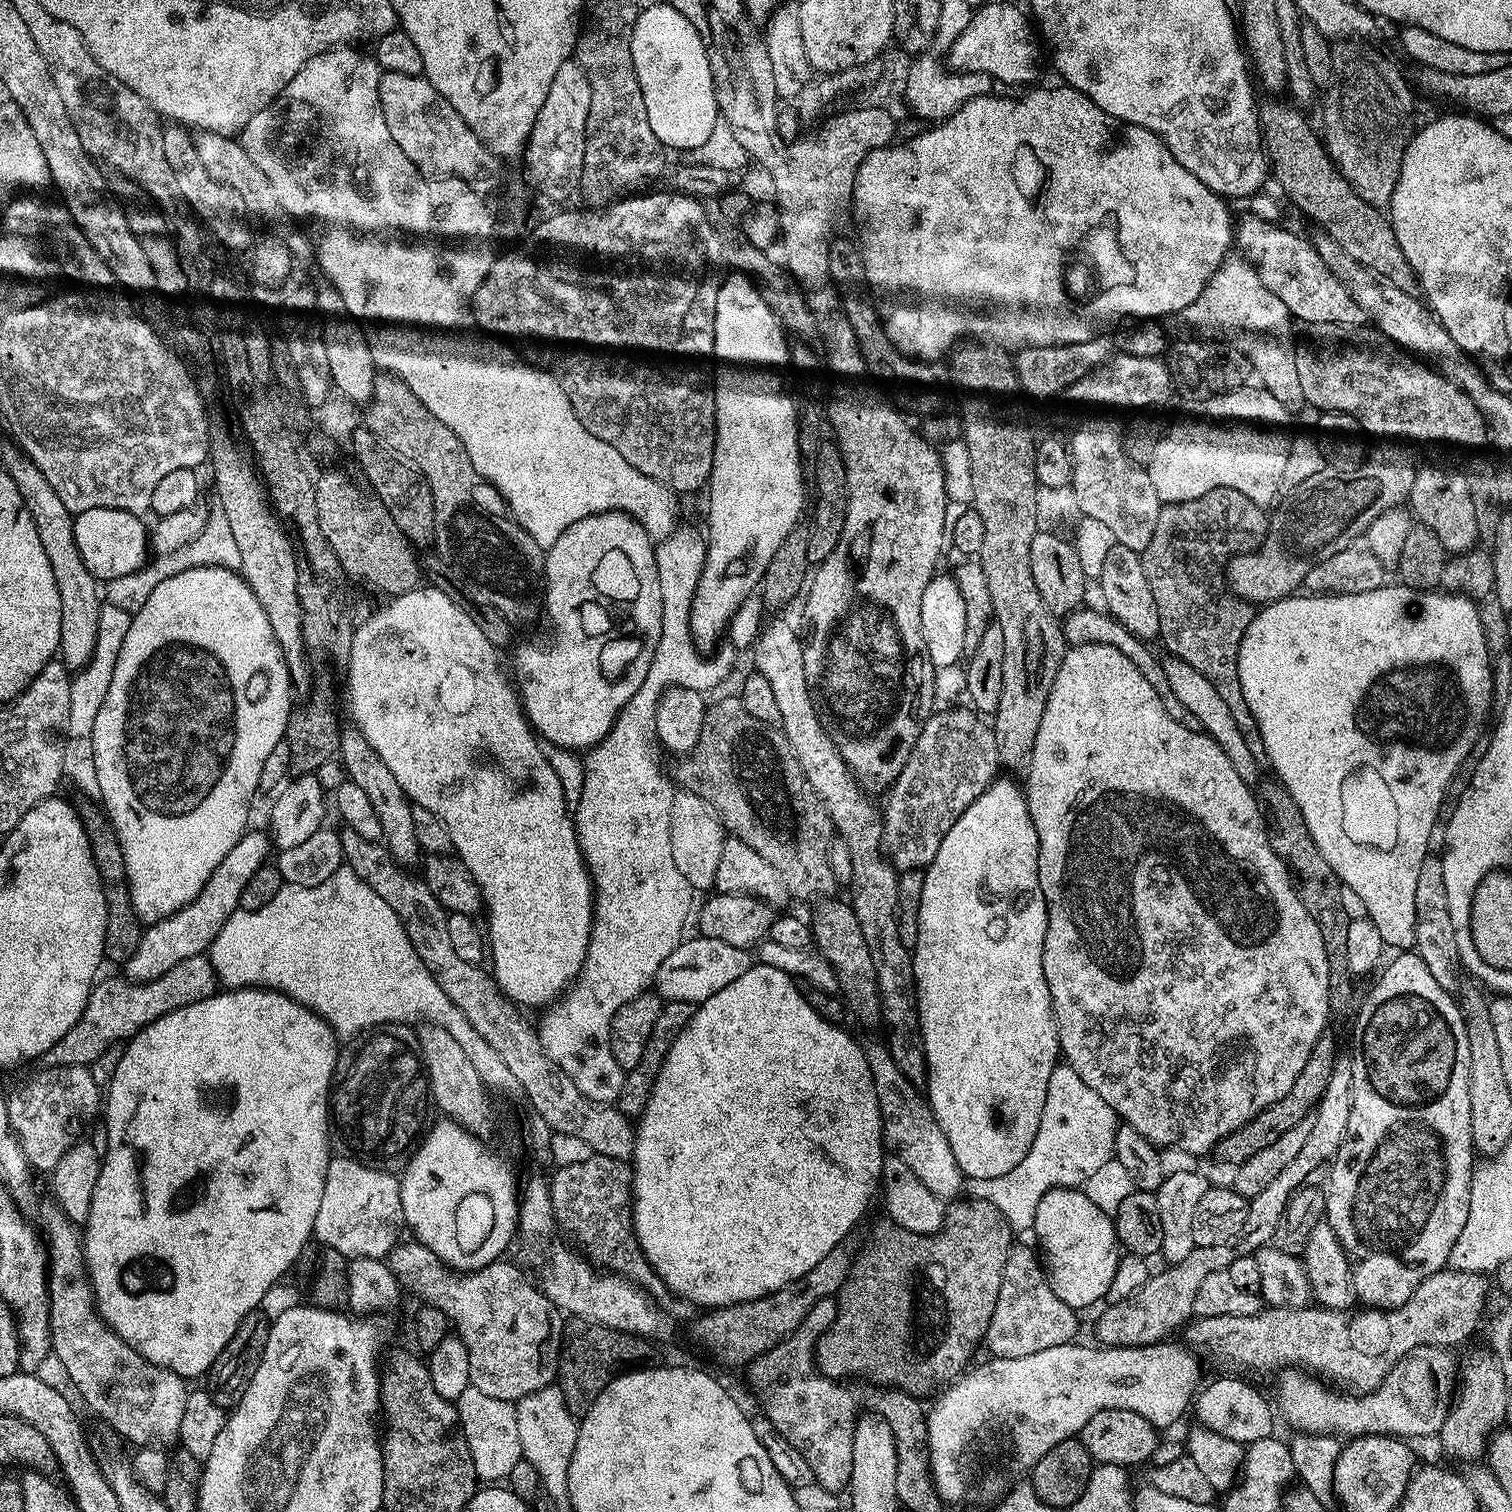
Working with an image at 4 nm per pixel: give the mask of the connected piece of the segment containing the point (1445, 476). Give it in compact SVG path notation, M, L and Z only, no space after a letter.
M1423 468L1417 471L1414 486L1408 495L1410 511L1423 527L1434 530L1445 553L1467 552L1478 540L1478 521L1474 519L1474 502L1464 472L1452 468Z

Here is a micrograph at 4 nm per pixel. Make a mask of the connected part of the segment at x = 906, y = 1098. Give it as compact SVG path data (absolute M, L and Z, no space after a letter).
M883 1043L876 1044L873 1048L869 1047L867 1054L870 1074L874 1078L874 1090L878 1094L878 1106L887 1151L902 1162L906 1162L906 1166L914 1170L914 1175L922 1181L922 1186L926 1186L926 1190L930 1190L930 1194L934 1194L941 1202L955 1201L961 1195L966 1177L961 1172L958 1162L954 1162L954 1150L950 1150L950 1142L946 1142L946 1134L942 1134L942 1126L938 1126L927 1099L908 1081L906 1074L898 1070L897 1063L894 1062L894 1058L890 1056Z

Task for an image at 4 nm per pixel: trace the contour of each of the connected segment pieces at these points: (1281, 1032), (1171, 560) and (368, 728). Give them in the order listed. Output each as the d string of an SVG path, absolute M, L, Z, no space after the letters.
M1078 644L1065 651L1062 666L1058 666L1058 678L1054 678L1054 686L1050 690L1050 698L1046 702L1046 711L1042 713L1042 723L1038 725L1038 738L1034 738L1033 757L1030 758L1026 779L1028 779L1028 784L1023 785L1024 797L1028 800L1030 818L1034 822L1034 830L1038 834L1040 843L1038 882L1042 886L1042 894L1048 911L1046 942L1042 946L1042 968L1046 974L1046 986L1050 990L1052 1013L1056 1016L1056 1036L1060 1039L1063 1059L1077 1072L1078 1078L1082 1078L1082 1082L1086 1082L1086 1086L1090 1086L1090 1090L1094 1090L1100 1097L1106 1098L1108 1105L1116 1111L1117 1117L1123 1123L1138 1130L1138 1134L1145 1136L1151 1144L1160 1148L1186 1150L1198 1158L1203 1157L1203 1152L1211 1153L1219 1140L1226 1138L1242 1125L1250 1123L1259 1112L1266 1110L1266 1106L1278 1102L1278 1098L1282 1098L1288 1093L1290 1086L1294 1086L1294 1078L1298 1078L1302 1066L1306 1066L1306 1058L1310 1058L1310 1050L1314 1050L1314 1042L1318 1042L1318 1038L1329 1027L1328 1020L1330 1021L1329 971L1321 931L1318 930L1317 922L1314 922L1299 900L1285 859L1279 857L1271 849L1261 801L1250 785L1242 778L1238 778L1238 773L1235 772L1230 758L1226 758L1226 754L1222 754L1222 746L1218 746L1218 742L1214 742L1214 738L1210 738L1207 732L1199 727L1189 726L1170 718L1166 706L1162 706L1162 698L1158 698L1154 686L1150 686L1150 682L1146 682L1146 674L1142 674L1142 670L1138 666L1134 666L1134 662L1130 662L1130 658L1126 658L1126 654L1122 654L1122 650L1105 644Z
M1215 488L1193 500L1163 505L1158 514L1158 526L1154 526L1154 538L1150 538L1150 546L1140 553L1146 582L1154 593L1154 606L1158 606L1159 639L1168 647L1167 655L1190 662L1198 674L1203 674L1214 685L1214 690L1226 701L1230 714L1237 718L1250 717L1250 706L1246 706L1246 694L1242 694L1242 682L1238 678L1238 650L1252 621L1254 608L1248 601L1232 595L1226 587L1226 569L1235 556L1254 552L1263 544L1268 536L1269 519L1269 513L1261 505L1250 502L1246 494Z
M418 586L414 590L410 590L401 596L393 596L387 601L388 604L385 608L380 609L374 613L373 616L368 617L360 624L355 625L352 633L352 645L350 646L350 654L348 655L348 662L346 671L348 671L348 708L352 711L351 720L354 727L360 731L366 742L370 746L374 746L374 750L378 754L378 758L382 758L382 762L386 762L386 767L390 770L390 774L394 774L394 778L398 778L398 786L402 786L402 790L406 793L412 804L422 806L426 810L430 810L430 814L434 814L446 826L446 830L450 834L450 842L454 849L455 855L460 857L460 861L466 866L466 870L470 870L470 874L474 878L474 882L480 891L480 899L482 901L483 911L488 911L488 928L486 924L486 948L490 953L490 960L492 956L492 968L490 967L490 975L496 981L497 988L503 992L507 1000L512 1001L513 1004L519 1006L521 1009L529 1010L528 1008L540 1008L551 1005L553 1002L560 999L564 995L566 989L571 985L572 981L580 975L584 969L584 959L586 958L586 950L590 942L590 934L592 933L592 905L594 903L594 889L592 886L592 875L588 873L588 868L584 864L584 855L580 853L580 843L576 837L576 825L574 823L573 813L566 798L564 797L562 784L558 780L558 776L554 774L550 762L547 760L547 754L542 747L541 741L538 739L535 732L532 730L532 725L528 722L528 717L525 716L523 708L520 707L518 700L518 693L515 687L509 686L510 680L504 677L504 672L500 669L500 660L496 657L498 652L497 645L492 644L486 638L486 634L482 634L482 630L478 630L478 626L470 618L470 614L466 614L463 604L456 604L453 600L445 594L440 588L433 588L431 586Z

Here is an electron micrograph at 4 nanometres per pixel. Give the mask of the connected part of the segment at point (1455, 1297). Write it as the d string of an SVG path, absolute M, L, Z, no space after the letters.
M1441 1270L1432 1276L1428 1276L1414 1290L1414 1294L1410 1294L1410 1298L1400 1308L1370 1308L1365 1307L1364 1312L1353 1311L1352 1317L1348 1320L1349 1313L1347 1311L1336 1312L1332 1308L1322 1308L1319 1306L1309 1306L1306 1308L1270 1308L1261 1307L1258 1314L1250 1314L1249 1316L1239 1316L1238 1314L1226 1314L1218 1318L1206 1318L1205 1316L1193 1319L1191 1323L1183 1329L1183 1343L1187 1345L1191 1351L1195 1352L1197 1357L1209 1360L1212 1364L1241 1364L1244 1368L1276 1368L1275 1370L1284 1370L1291 1366L1296 1370L1311 1369L1313 1373L1319 1374L1321 1377L1333 1376L1340 1384L1349 1384L1351 1391L1356 1394L1365 1392L1374 1392L1376 1387L1384 1381L1386 1376L1390 1374L1390 1370L1394 1370L1394 1366L1403 1356L1409 1356L1411 1352L1417 1348L1434 1348L1443 1350L1451 1344L1460 1344L1463 1340L1468 1340L1472 1336L1472 1331L1480 1322L1480 1315L1484 1312L1484 1299L1488 1296L1488 1284L1490 1288L1490 1280L1485 1273L1482 1272L1453 1272L1451 1270Z

